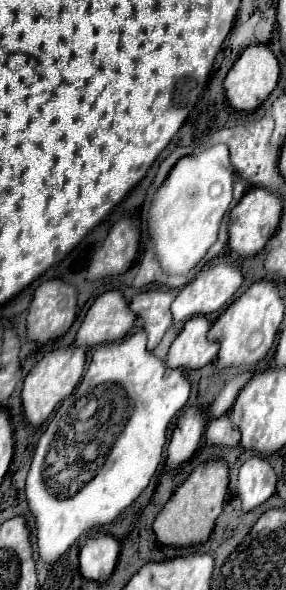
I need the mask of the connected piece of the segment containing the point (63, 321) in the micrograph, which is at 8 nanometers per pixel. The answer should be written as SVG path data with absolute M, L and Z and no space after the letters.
M62 280L40 284L26 316L28 340L44 346L64 336L76 318L76 292Z

